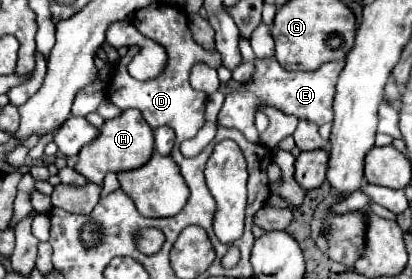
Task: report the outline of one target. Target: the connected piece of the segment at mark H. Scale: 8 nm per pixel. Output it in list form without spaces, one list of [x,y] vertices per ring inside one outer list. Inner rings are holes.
[[[127,110],[119,118],[107,120],[105,126],[101,128],[99,138],[95,138],[95,142],[91,142],[89,146],[85,146],[79,152],[75,170],[79,174],[83,174],[89,182],[95,182],[95,184],[101,186],[107,172],[115,172],[117,174],[117,172],[135,170],[135,168],[147,164],[153,152],[155,152],[153,130],[145,122],[145,118],[139,114],[139,110]]]

